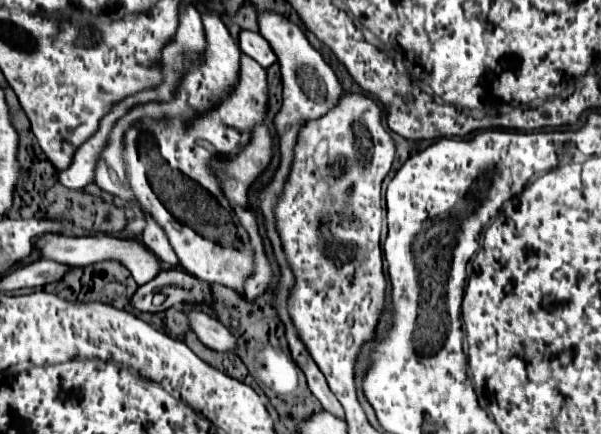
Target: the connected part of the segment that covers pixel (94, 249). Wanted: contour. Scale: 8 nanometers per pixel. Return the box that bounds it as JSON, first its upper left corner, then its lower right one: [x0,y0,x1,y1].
[39,234,161,286]

